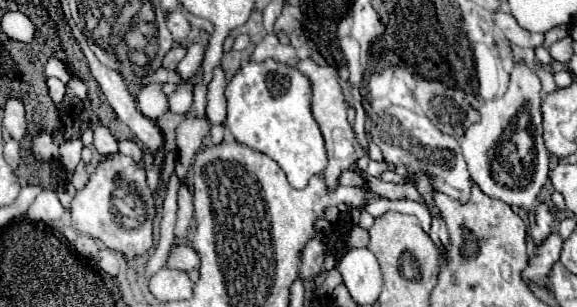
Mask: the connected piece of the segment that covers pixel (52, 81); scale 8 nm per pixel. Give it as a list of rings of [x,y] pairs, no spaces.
[[[49,78],[47,86],[49,86],[51,98],[56,98],[57,104],[61,103],[63,96],[65,96],[65,84],[61,80],[57,80],[57,78]]]

